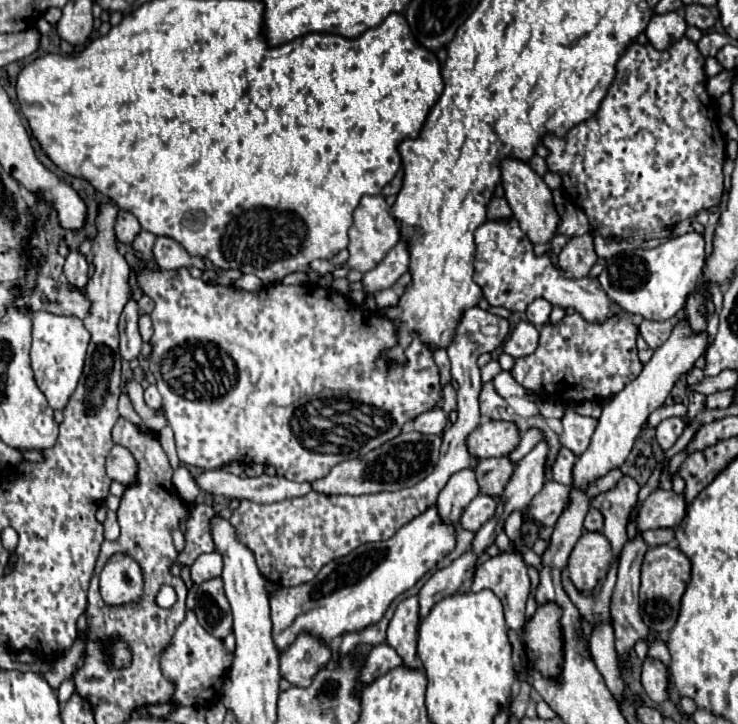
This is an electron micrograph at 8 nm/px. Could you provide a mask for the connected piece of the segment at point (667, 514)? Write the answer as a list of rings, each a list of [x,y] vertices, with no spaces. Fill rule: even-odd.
[[[656,489],[650,493],[650,497],[644,501],[638,513],[638,531],[658,529],[658,527],[678,527],[682,523],[682,517],[686,517],[686,499],[680,493]]]

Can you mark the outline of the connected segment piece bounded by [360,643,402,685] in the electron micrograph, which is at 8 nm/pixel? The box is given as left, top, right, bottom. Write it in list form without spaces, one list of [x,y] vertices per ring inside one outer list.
[[[388,643],[376,645],[376,647],[368,653],[366,665],[364,665],[362,671],[360,671],[362,685],[372,683],[376,677],[384,675],[386,671],[390,671],[390,669],[394,669],[394,667],[398,667],[398,665],[402,665],[402,657],[398,657],[396,649],[392,649]]]

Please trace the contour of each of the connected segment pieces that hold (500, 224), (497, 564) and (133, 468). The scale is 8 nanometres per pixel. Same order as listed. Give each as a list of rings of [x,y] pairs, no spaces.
[[[486,221],[476,229],[476,269],[474,281],[480,285],[484,297],[490,305],[506,307],[514,313],[524,313],[526,307],[542,297],[556,307],[576,309],[586,321],[602,323],[614,317],[616,305],[606,297],[604,289],[598,285],[596,277],[586,277],[586,281],[566,279],[558,267],[550,259],[550,251],[544,255],[536,255],[532,243],[518,227],[518,221]]]
[[[512,545],[512,551],[500,551],[500,555],[490,557],[488,561],[484,561],[482,565],[476,567],[474,577],[472,577],[472,585],[470,585],[470,593],[482,591],[482,589],[492,589],[496,593],[496,597],[502,601],[504,605],[504,615],[506,615],[506,625],[514,631],[520,631],[524,621],[526,621],[526,613],[524,613],[524,605],[528,599],[528,591],[530,591],[530,577],[528,577],[528,567],[526,561],[520,553],[520,549]]]
[[[114,445],[106,457],[108,477],[114,481],[120,481],[122,485],[128,487],[136,481],[136,471],[138,471],[138,465],[136,465],[132,453],[122,445]]]

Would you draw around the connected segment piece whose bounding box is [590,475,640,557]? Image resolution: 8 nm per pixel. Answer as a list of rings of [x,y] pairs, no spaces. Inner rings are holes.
[[[624,475],[618,481],[616,489],[600,493],[590,503],[592,507],[600,509],[602,515],[604,515],[604,529],[602,529],[602,533],[612,543],[614,557],[620,557],[622,547],[628,541],[626,525],[628,525],[628,519],[632,515],[632,509],[634,509],[636,501],[638,501],[638,491],[640,491],[640,485],[632,477]]]

